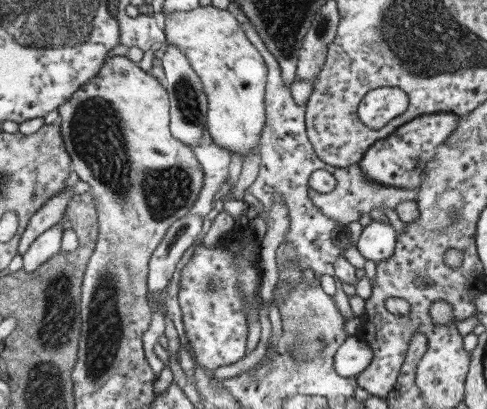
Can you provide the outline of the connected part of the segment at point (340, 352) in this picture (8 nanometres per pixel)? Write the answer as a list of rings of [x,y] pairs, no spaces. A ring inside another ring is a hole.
[[[357,335],[349,336],[341,343],[335,353],[335,372],[346,378],[356,378],[371,361],[373,361],[373,348]]]

